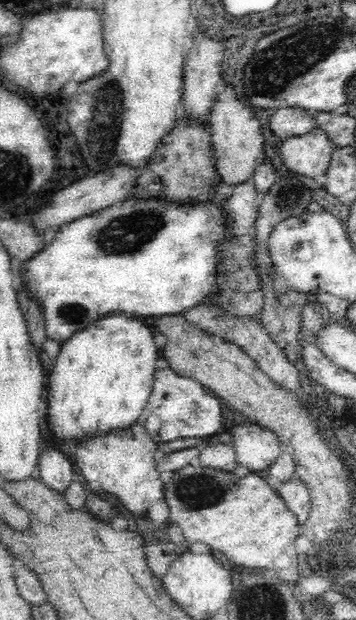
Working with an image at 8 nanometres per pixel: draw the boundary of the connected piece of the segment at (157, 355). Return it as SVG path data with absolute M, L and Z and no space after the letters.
M103 311L93 322L87 323L85 328L73 332L67 340L61 342L61 350L49 376L48 389L49 429L57 437L57 441L67 437L78 439L95 431L136 422L154 390L155 372L163 363L163 349L155 342L156 330L152 318L125 311Z

